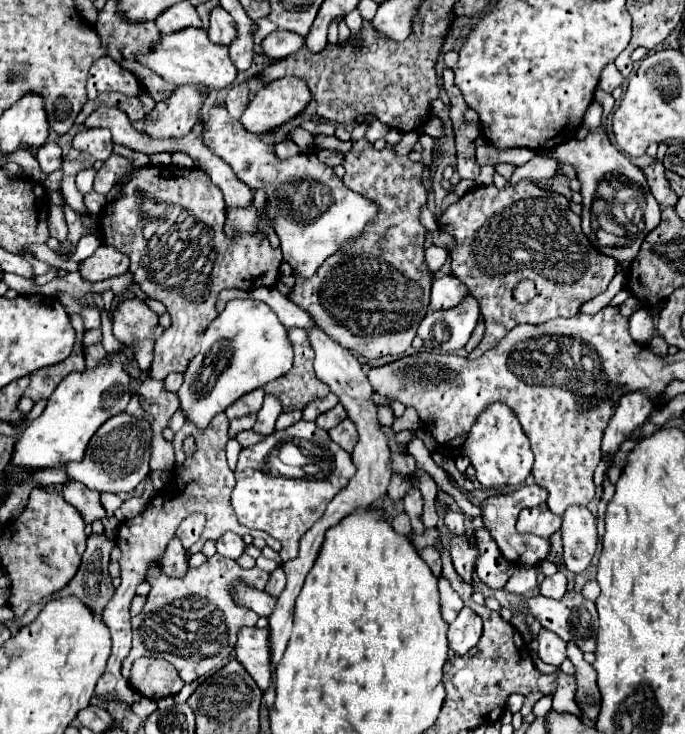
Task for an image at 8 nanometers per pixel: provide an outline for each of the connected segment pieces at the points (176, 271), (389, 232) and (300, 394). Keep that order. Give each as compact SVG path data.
M144 166L120 184L118 198L106 204L98 214L98 232L104 242L130 256L134 282L148 294L148 298L160 300L172 318L172 326L164 330L160 340L154 344L154 360L150 366L152 378L164 380L170 372L184 372L188 368L188 362L200 350L200 334L218 316L214 304L220 290L254 290L258 286L274 286L278 280L278 266L282 262L280 250L272 250L270 242L260 242L260 238L252 238L250 234L232 242L230 238L224 238L222 226L224 198L220 188L214 186L198 168L182 170L176 166Z
M360 138L352 144L350 152L344 154L342 164L346 168L346 174L342 178L344 184L358 194L374 200L380 206L380 218L368 226L368 234L364 234L356 246L344 246L344 250L340 250L340 254L334 254L334 258L328 258L328 262L324 262L324 266L320 266L312 278L296 278L290 300L308 310L316 318L316 324L332 340L352 352L358 352L366 358L404 354L410 348L418 324L426 314L432 284L424 262L424 240L428 230L420 222L420 210L426 206L428 194L422 184L424 162L412 162L410 158L396 156L390 144L384 150L376 150L366 138Z
M290 328L288 330L292 348L294 348L294 366L276 382L268 382L264 386L266 394L276 396L282 402L282 410L302 410L308 402L316 398L324 398L330 390L324 382L320 382L312 368L314 350L308 340L308 332L304 328Z

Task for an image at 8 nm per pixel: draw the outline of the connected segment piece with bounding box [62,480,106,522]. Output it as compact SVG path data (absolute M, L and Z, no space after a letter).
M68 480L62 484L62 494L66 502L70 502L86 522L92 522L96 518L104 518L106 510L100 506L100 492L88 490L76 480Z

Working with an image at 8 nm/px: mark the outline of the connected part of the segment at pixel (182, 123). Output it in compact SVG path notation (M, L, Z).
M182 84L166 100L158 102L144 124L146 134L154 138L184 136L192 130L198 110L208 98L208 88L200 84Z

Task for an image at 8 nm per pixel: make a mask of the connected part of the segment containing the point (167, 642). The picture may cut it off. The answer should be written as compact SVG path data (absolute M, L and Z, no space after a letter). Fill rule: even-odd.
M216 553L204 565L188 568L184 578L170 578L162 568L156 568L148 574L148 582L152 590L140 616L132 618L134 644L128 658L122 662L122 676L128 680L132 662L148 656L172 662L180 672L180 678L192 682L224 664L234 650L240 628L254 626L258 620L256 612L234 602L234 582L244 582L252 588L266 588L268 572L260 568L244 570L236 561Z

